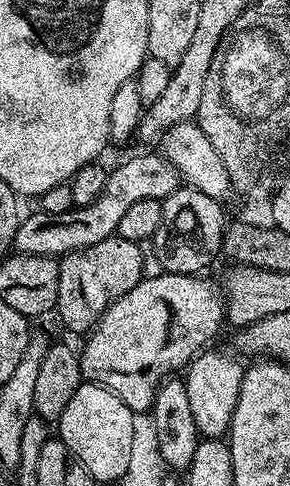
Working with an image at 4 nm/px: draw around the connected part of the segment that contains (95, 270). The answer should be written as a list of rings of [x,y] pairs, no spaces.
[[[111,237],[88,249],[73,251],[58,259],[58,306],[56,315],[70,331],[79,337],[94,330],[103,313],[128,289],[132,289],[144,277],[142,250],[139,244]]]

